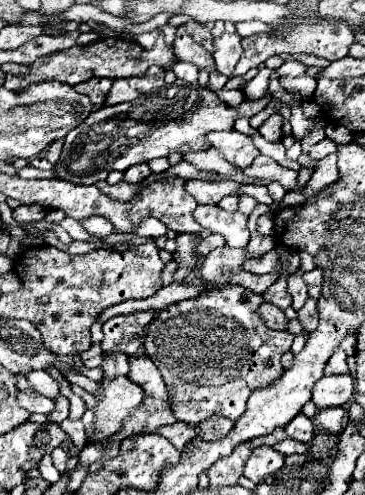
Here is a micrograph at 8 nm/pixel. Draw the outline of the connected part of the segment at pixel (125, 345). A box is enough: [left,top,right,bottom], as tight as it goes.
[101,312,155,356]

